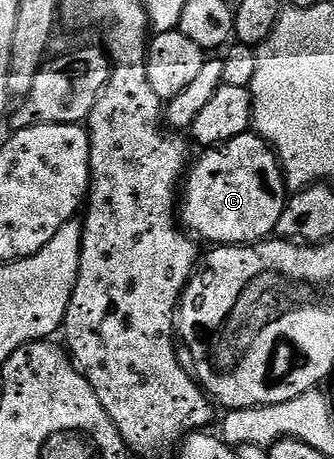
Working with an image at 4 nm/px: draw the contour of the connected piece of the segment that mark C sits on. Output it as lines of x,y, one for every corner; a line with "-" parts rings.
247,131
216,150
200,154
201,161
188,169
183,180
179,216
184,227
194,237
210,240
213,246
256,244
272,237
287,199
285,173
273,146
262,136

